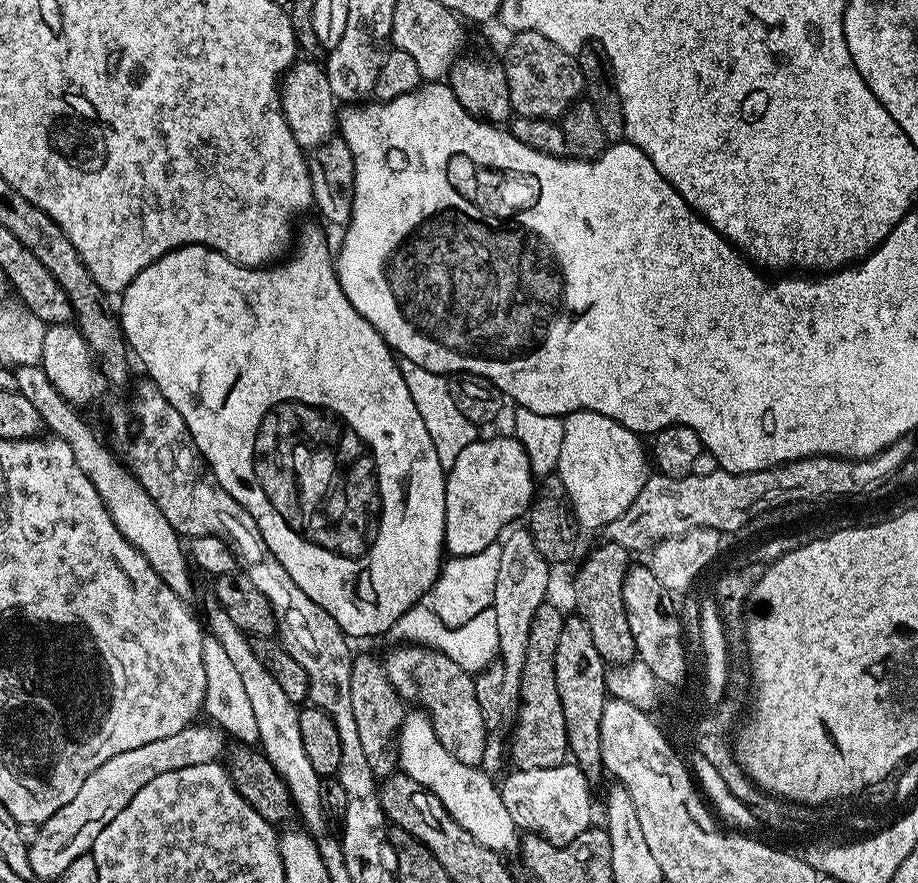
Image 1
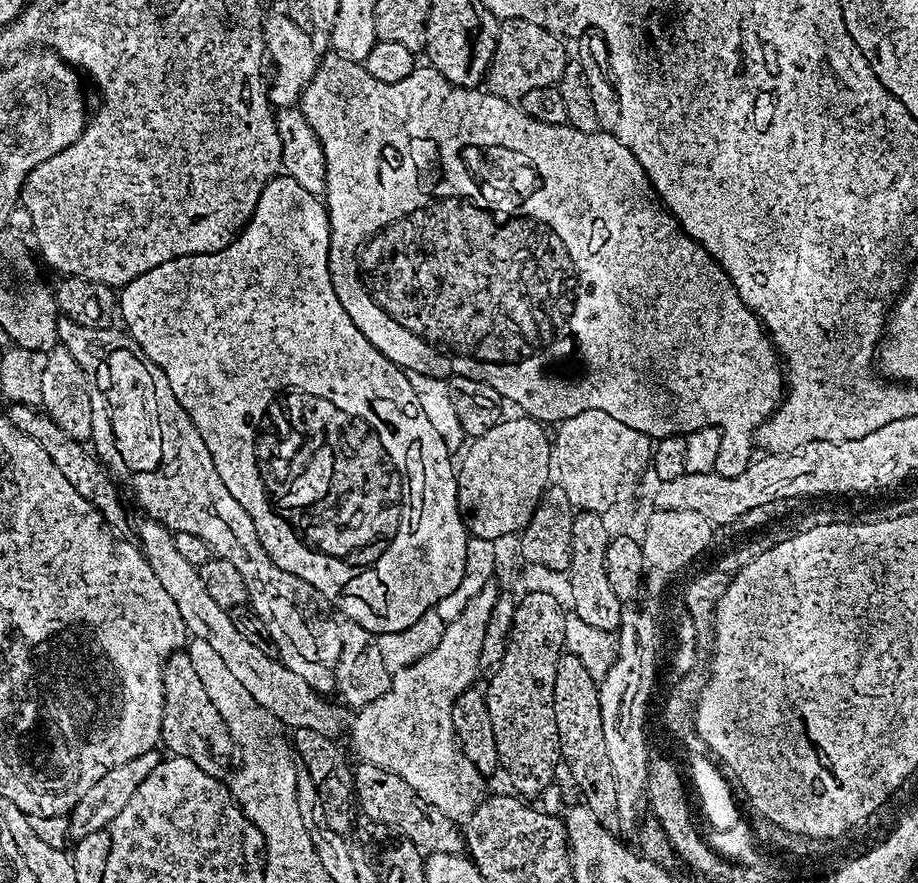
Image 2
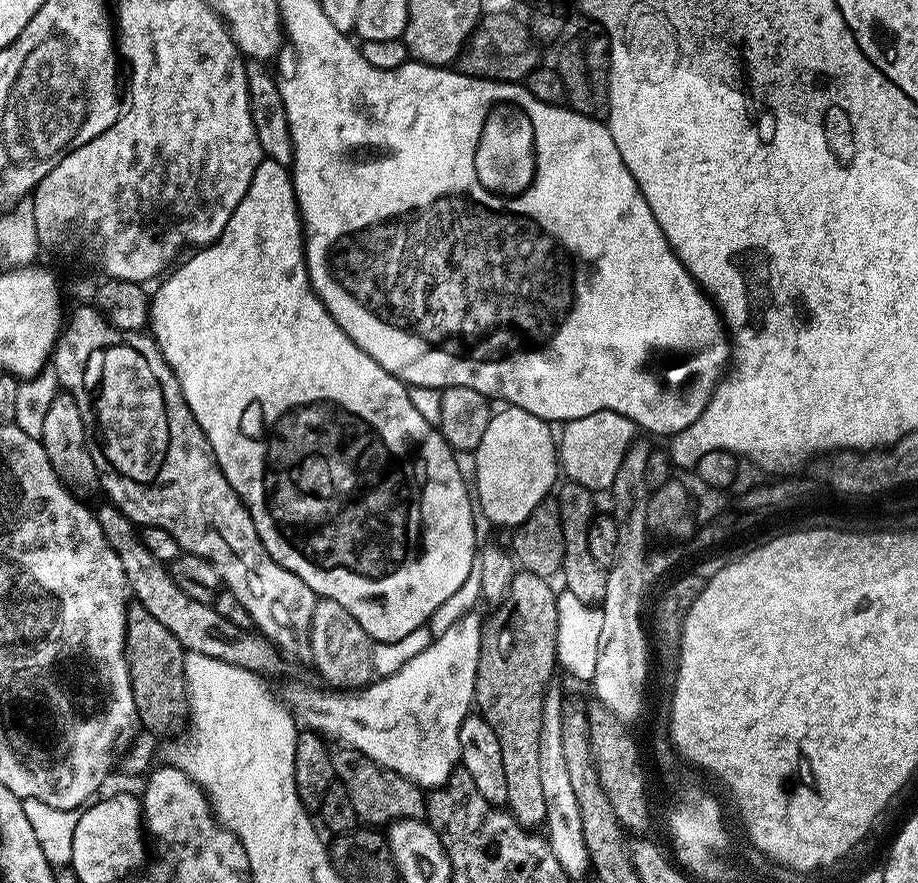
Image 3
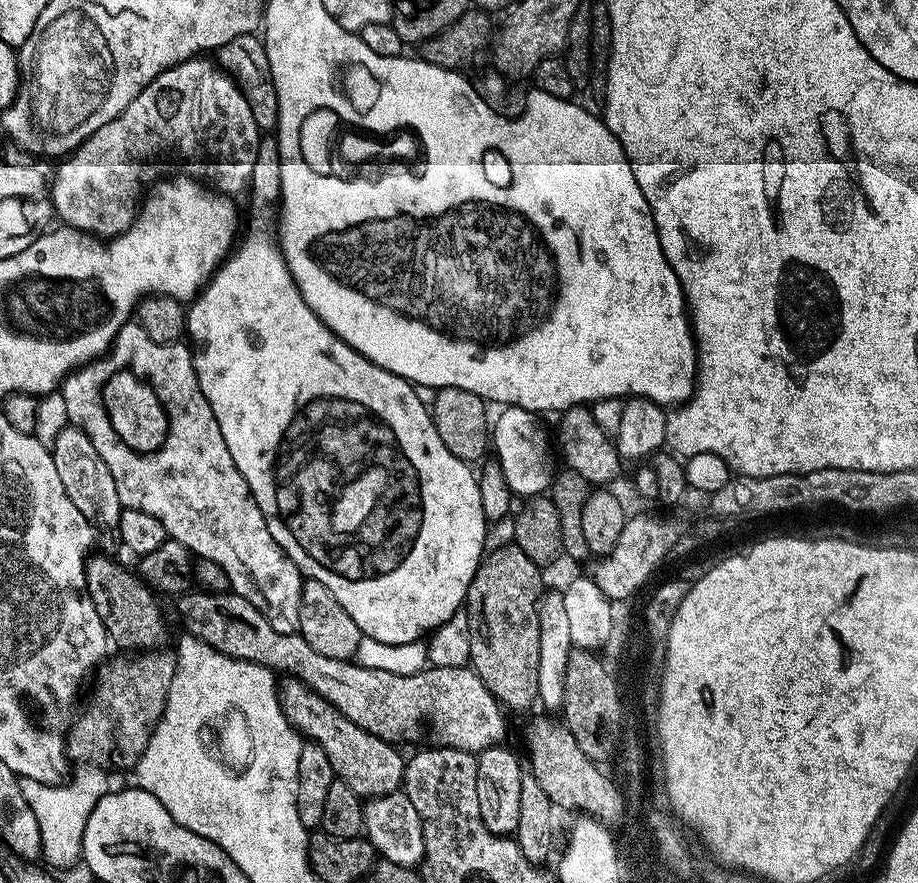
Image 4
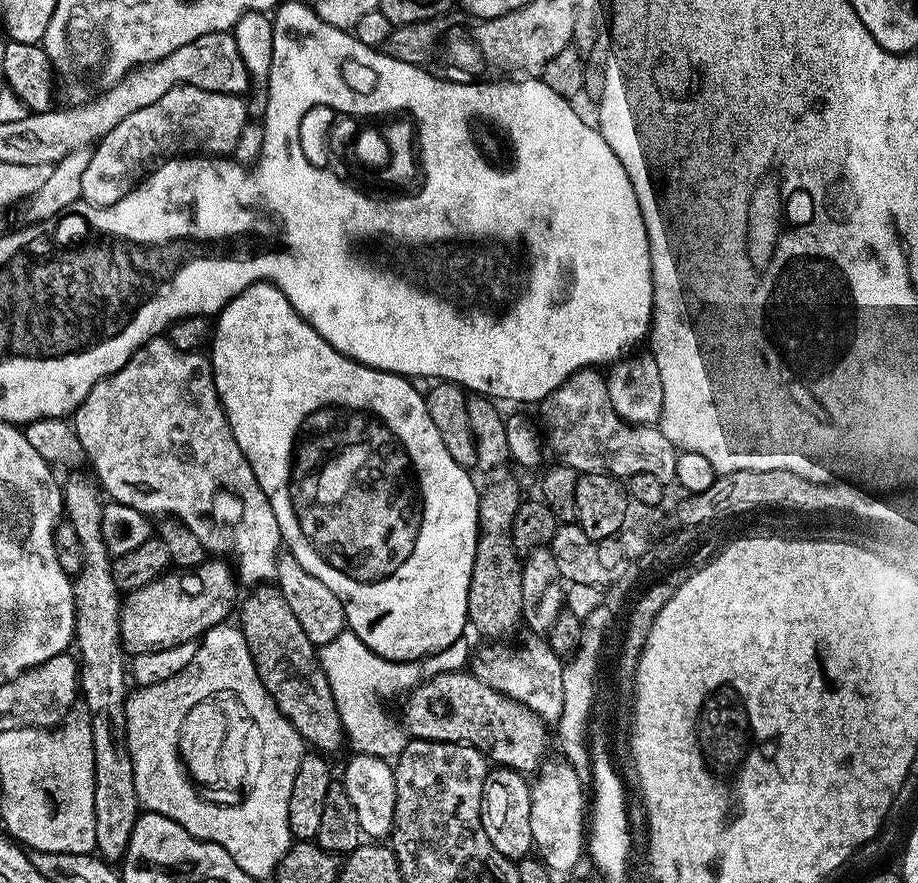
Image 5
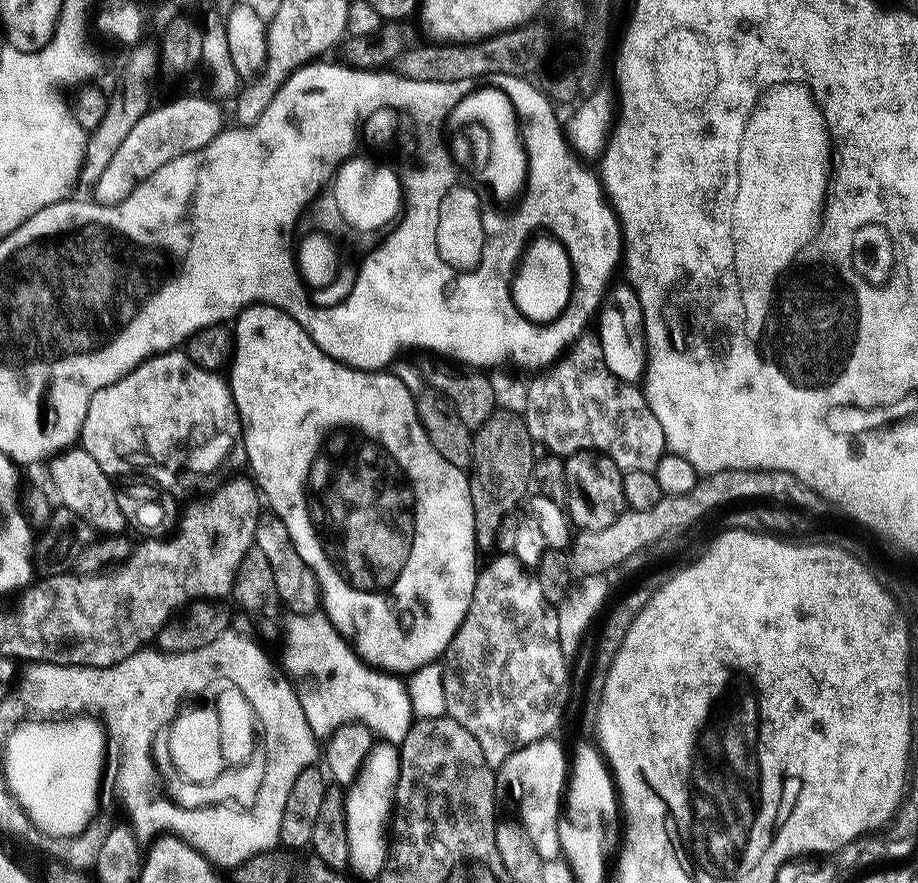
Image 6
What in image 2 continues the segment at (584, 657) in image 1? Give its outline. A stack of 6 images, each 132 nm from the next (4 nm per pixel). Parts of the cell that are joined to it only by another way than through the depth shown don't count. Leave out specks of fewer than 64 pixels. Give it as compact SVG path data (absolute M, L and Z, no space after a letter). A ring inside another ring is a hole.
M562 654L558 658L558 670L554 674L554 722L558 722L558 738L560 739L560 759L563 767L568 767L568 772L572 775L572 780L576 783L576 788L580 791L579 799L583 805L588 807L594 818L598 820L606 828L607 831L613 833L620 832L620 819L618 818L618 789L614 787L614 769L610 766L610 754L606 750L606 738L602 735L602 710L600 709L600 686L597 680L590 678L590 670L586 670L586 666L582 666L582 658L571 654Z

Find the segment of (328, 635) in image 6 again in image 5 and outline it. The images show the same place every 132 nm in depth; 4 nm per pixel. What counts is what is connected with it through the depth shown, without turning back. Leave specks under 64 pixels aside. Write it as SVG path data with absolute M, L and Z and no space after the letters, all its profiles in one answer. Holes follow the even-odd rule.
M351 630L340 632L334 642L319 649L318 655L322 670L330 682L350 748L352 744L351 751L385 758L399 757L406 743L406 732L397 721L396 725L384 713L380 699L396 696L399 692L404 694L415 688L422 679L419 663L382 658L366 647Z

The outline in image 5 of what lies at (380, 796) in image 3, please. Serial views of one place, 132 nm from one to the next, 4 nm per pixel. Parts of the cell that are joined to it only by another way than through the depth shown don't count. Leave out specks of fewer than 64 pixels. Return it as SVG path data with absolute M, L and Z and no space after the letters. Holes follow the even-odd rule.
M275 583L258 584L238 604L238 627L243 632L262 686L271 694L277 708L298 730L301 738L321 753L345 747L344 727L330 690L330 682L320 665L317 645L306 638L306 630L294 618L286 598Z

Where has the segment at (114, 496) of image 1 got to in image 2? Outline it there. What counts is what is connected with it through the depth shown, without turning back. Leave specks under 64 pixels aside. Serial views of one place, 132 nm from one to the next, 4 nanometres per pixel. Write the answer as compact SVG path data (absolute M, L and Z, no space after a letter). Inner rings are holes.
M141 519L136 532L140 535L138 547L140 553L150 562L150 570L154 570L158 582L166 589L166 594L174 598L174 606L178 606L178 614L182 614L182 622L188 627L195 639L206 642L222 662L226 662L226 670L238 678L238 683L262 706L274 719L279 720L285 729L318 730L318 734L339 737L344 724L340 721L340 712L331 704L327 695L315 692L314 689L294 670L284 665L283 659L267 656L252 645L244 635L238 634L238 626L234 626L229 609L218 606L210 594L206 594L206 586L202 586L200 569L186 562L178 550L176 537L168 527L157 520Z

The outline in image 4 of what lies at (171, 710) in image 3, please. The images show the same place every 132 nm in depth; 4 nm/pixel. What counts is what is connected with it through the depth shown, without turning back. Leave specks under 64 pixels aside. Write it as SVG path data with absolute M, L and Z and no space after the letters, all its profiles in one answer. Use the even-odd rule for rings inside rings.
M92 554L84 561L86 586L90 598L99 601L100 584L104 584L104 596L108 599L108 612L103 613L104 628L108 631L109 641L120 648L134 650L152 650L164 636L164 620L160 617L160 608L156 605L157 593L153 592L135 571L127 572L120 564L112 561L108 554Z

